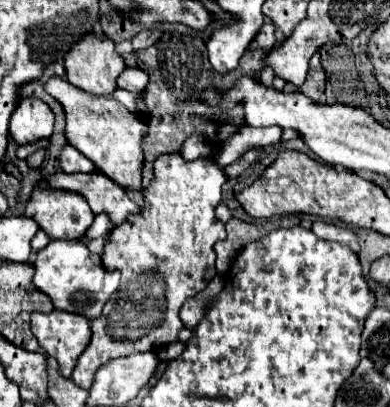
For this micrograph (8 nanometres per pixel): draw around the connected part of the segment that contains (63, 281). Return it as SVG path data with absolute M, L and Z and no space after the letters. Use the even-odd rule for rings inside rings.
M51 241L35 253L33 285L49 295L55 309L75 311L89 319L99 317L105 301L119 287L119 273L107 273L97 255L93 255L83 241Z

